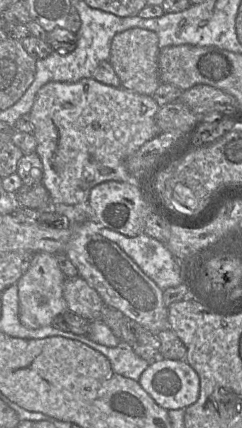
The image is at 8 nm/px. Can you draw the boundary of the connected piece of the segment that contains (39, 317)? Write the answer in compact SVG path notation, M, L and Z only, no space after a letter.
M38 252L33 256L31 264L18 280L19 319L27 328L39 329L54 324L55 319L65 311L67 302L63 295L65 275L58 265L56 255Z

